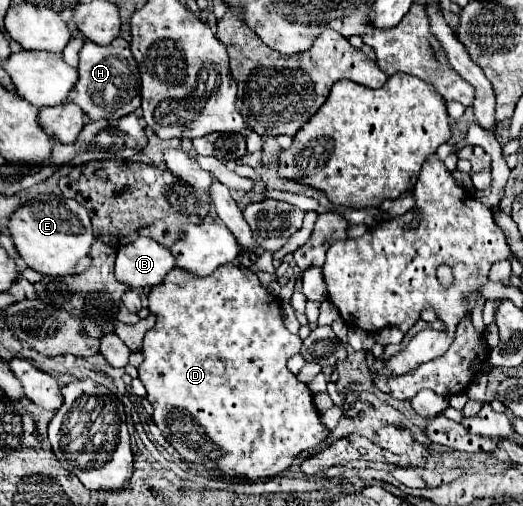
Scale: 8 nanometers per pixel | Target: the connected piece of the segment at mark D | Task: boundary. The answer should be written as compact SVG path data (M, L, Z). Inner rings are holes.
M225 263L221 265L215 273L207 275L207 277L193 277L191 273L179 271L179 269L171 269L165 279L151 287L149 293L149 311L155 315L157 323L151 331L145 333L145 341L143 341L143 365L139 367L139 379L147 389L147 401L153 405L155 413L153 413L153 421L155 425L161 429L161 433L165 435L165 439L177 449L177 453L181 455L183 461L187 463L201 463L207 465L211 469L219 469L227 475L239 475L239 477L247 477L251 481L259 481L259 479L269 479L269 477L277 477L279 473L283 473L293 459L303 453L313 449L315 445L319 445L327 435L327 427L321 423L319 411L313 403L313 395L307 389L305 383L301 383L289 369L287 369L287 359L293 357L295 353L299 353L301 349L301 339L299 335L293 335L287 331L285 323L283 323L283 313L281 313L281 299L273 293L269 293L257 279L255 273L245 273L241 271L237 265L233 263Z

